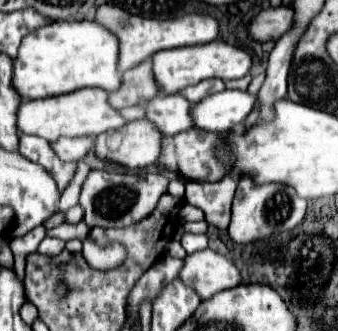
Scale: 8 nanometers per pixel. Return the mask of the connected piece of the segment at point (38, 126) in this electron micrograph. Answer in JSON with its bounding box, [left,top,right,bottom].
[18,88,126,142]

